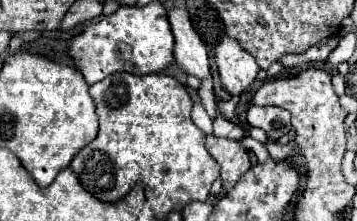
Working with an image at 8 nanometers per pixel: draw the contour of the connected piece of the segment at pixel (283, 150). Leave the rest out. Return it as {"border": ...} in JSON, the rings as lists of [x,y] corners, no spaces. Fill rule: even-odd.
{"border":[[[266,139],[266,143],[264,143],[264,147],[268,149],[268,153],[270,153],[270,157],[272,159],[286,159],[286,157],[290,157],[290,155],[294,155],[294,143],[278,143],[278,141],[272,141],[272,139]]]}

